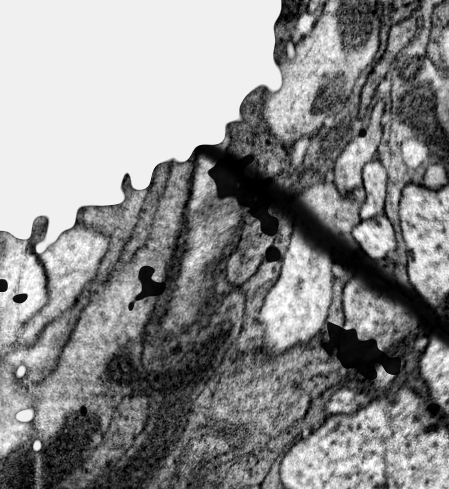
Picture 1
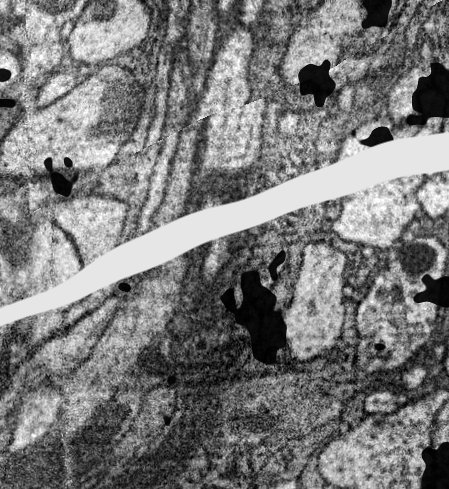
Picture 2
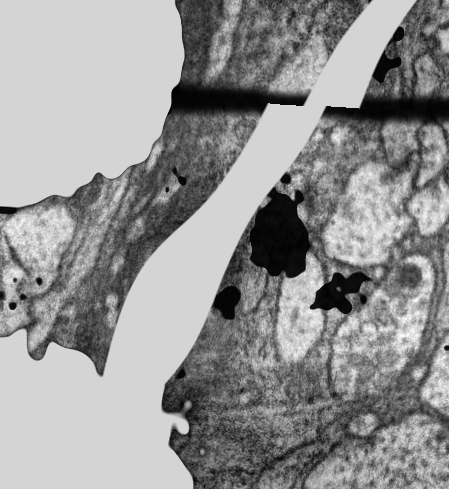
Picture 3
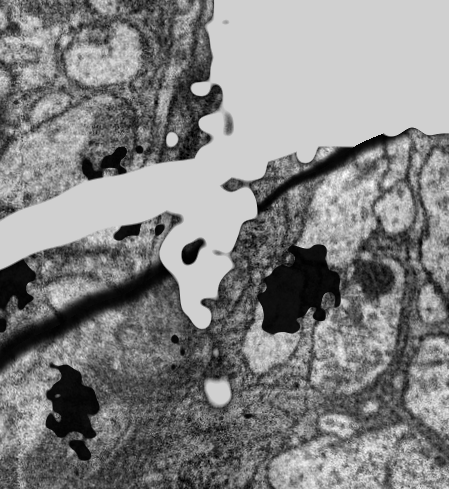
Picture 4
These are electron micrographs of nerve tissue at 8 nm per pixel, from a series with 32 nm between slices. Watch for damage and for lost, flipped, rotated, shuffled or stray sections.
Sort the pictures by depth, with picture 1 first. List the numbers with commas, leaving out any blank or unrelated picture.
1, 2, 4, 3

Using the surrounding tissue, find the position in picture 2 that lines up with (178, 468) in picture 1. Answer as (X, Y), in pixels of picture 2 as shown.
(209, 458)

